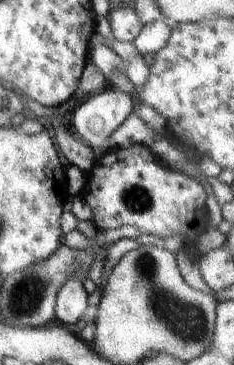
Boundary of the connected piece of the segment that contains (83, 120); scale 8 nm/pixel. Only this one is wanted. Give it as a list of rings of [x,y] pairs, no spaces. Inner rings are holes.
[[[104,88],[76,108],[73,125],[77,134],[91,148],[108,149],[109,136],[129,118],[133,112],[135,100],[121,89]]]

